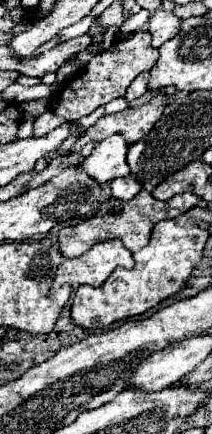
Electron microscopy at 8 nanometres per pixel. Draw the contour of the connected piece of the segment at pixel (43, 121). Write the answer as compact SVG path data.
M46 111L46 113L38 115L36 121L34 121L34 125L32 125L32 129L34 129L34 137L42 137L42 135L50 133L52 129L60 127L62 123L64 123L62 117L56 117L52 111Z

